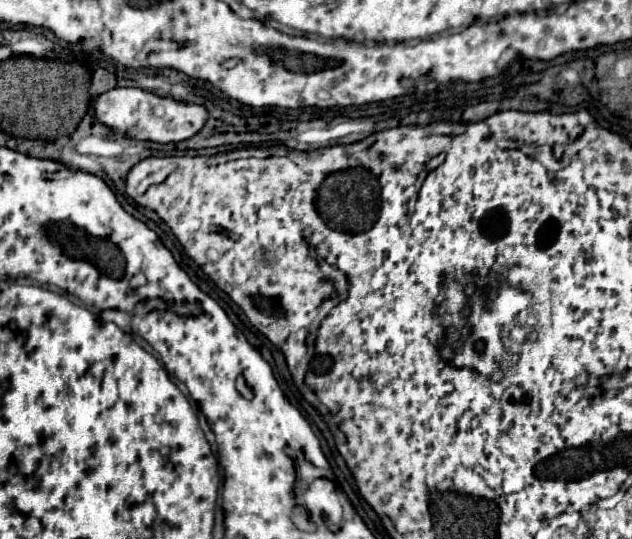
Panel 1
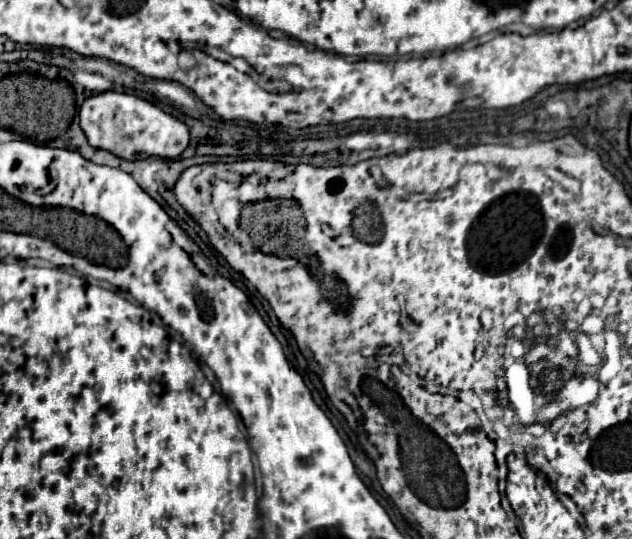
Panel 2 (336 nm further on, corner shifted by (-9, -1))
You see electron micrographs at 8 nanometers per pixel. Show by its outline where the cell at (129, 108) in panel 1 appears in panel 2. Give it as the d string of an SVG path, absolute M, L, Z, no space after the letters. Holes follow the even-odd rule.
M116 91L92 95L82 103L78 117L80 127L92 147L106 149L122 159L134 159L138 153L176 159L188 147L188 127L182 121L134 95Z

